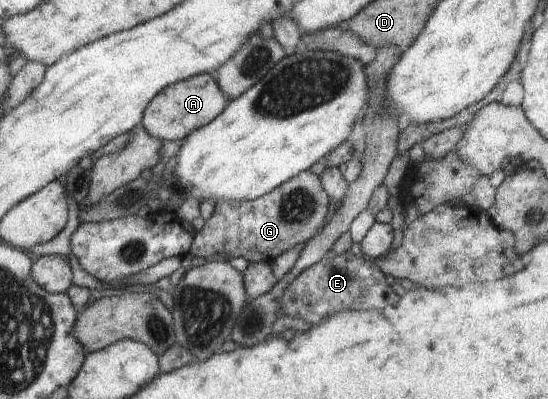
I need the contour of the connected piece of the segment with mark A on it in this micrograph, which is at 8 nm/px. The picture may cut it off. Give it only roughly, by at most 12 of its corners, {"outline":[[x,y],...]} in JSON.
{"outline":[[203,73],[163,89],[141,124],[161,141],[183,140],[229,100]]}

